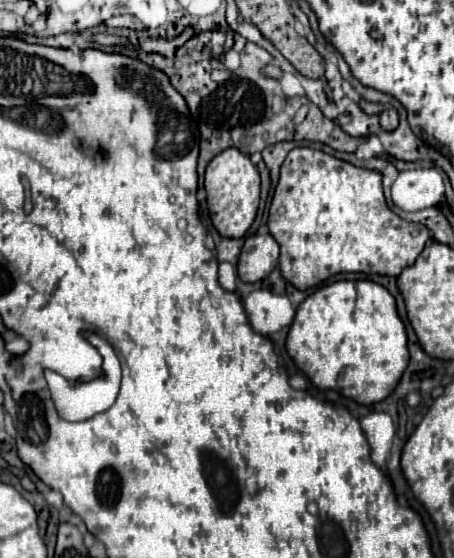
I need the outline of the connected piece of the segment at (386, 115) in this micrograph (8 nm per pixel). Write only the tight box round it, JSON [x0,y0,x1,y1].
[379,108,399,132]

